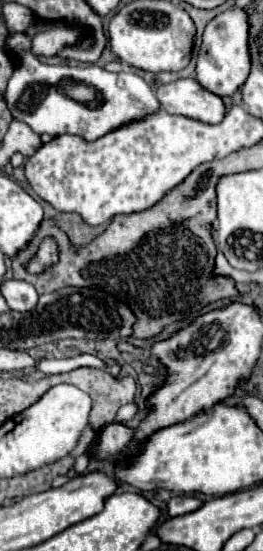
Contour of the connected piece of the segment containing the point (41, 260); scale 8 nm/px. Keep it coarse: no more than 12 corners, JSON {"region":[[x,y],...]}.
{"region":[[44,238],[36,258],[26,266],[32,274],[58,262],[56,242]]}

